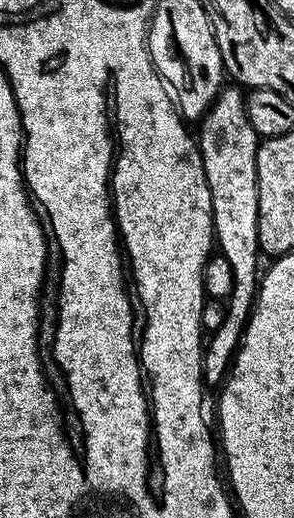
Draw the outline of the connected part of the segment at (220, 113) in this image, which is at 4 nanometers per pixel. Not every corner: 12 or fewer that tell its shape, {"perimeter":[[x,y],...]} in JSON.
{"perimeter":[[223,87],[200,122],[209,185],[255,186],[260,138]]}

